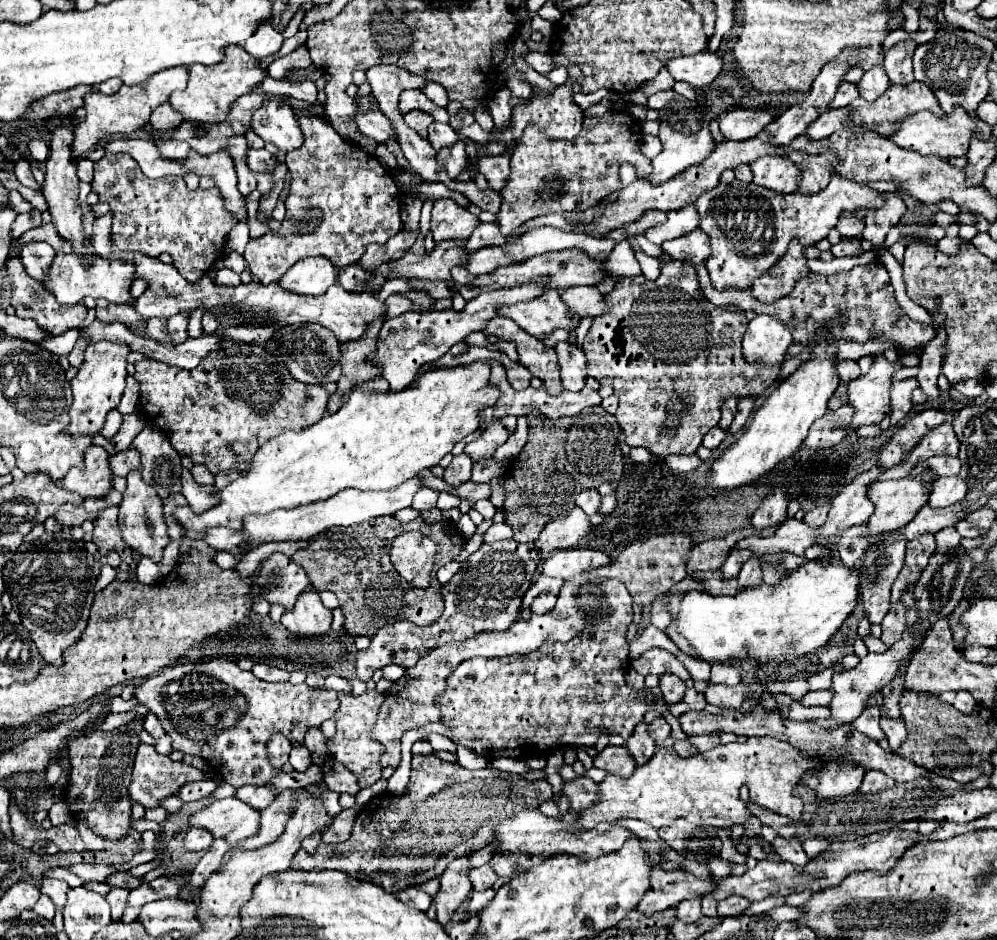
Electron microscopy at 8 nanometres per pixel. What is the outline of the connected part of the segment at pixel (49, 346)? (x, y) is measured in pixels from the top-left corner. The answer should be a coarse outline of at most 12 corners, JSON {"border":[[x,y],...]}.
{"border":[[79,329],[38,342],[42,348],[67,357],[79,338]]}

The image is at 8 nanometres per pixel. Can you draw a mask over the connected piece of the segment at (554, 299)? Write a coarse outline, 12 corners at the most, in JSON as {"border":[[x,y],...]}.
{"border":[[558,290],[512,306],[500,316],[514,320],[530,336],[542,338],[554,328],[570,328],[580,324]]}

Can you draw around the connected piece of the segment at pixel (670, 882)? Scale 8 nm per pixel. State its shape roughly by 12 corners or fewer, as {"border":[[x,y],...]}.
{"border":[[652,870],[652,886],[636,906],[644,914],[708,894],[716,878],[686,870]]}

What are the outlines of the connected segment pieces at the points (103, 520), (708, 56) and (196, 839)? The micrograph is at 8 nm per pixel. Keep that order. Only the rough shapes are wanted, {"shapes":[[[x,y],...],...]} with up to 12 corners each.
{"shapes":[[[118,506],[100,510],[94,538],[100,554],[118,550],[132,562],[132,550],[118,528]],[[710,50],[672,56],[664,68],[674,80],[698,88],[712,84],[722,70]],[[204,828],[184,834],[186,850],[208,850],[212,834]]]}

